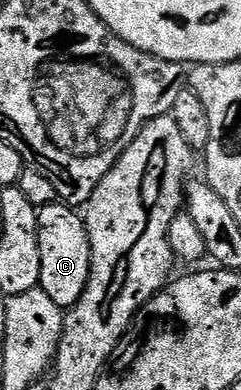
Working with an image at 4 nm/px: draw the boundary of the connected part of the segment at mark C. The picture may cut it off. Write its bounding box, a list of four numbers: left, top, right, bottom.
[38,202,90,310]

